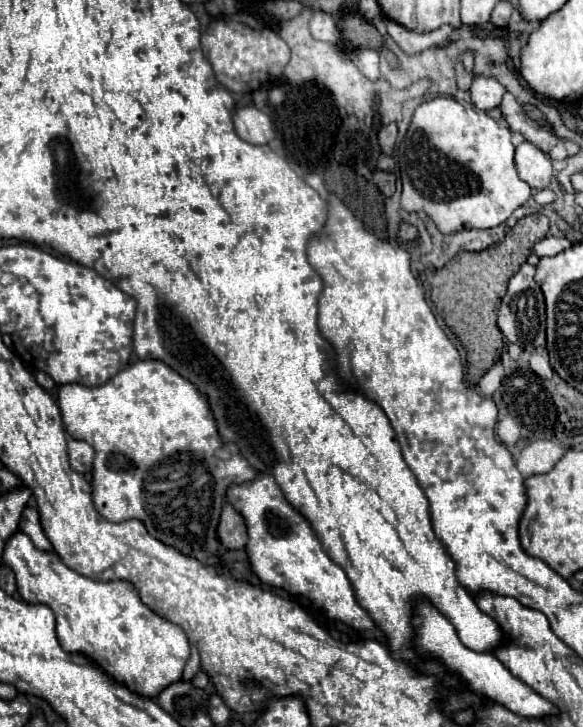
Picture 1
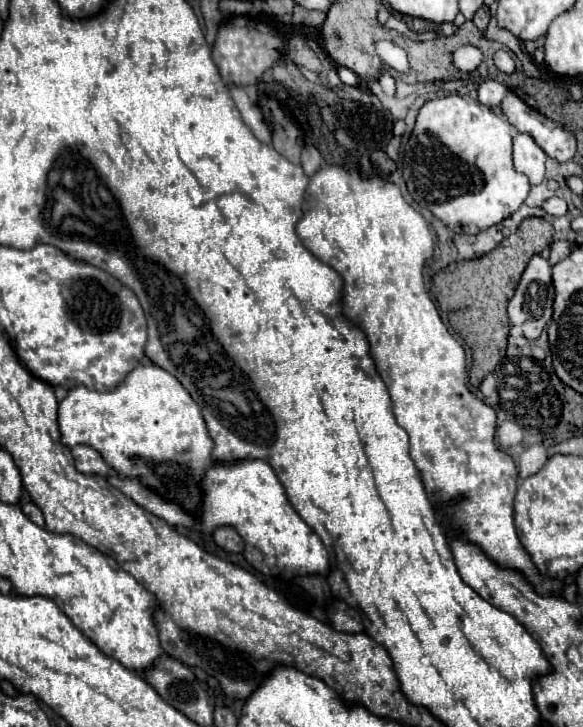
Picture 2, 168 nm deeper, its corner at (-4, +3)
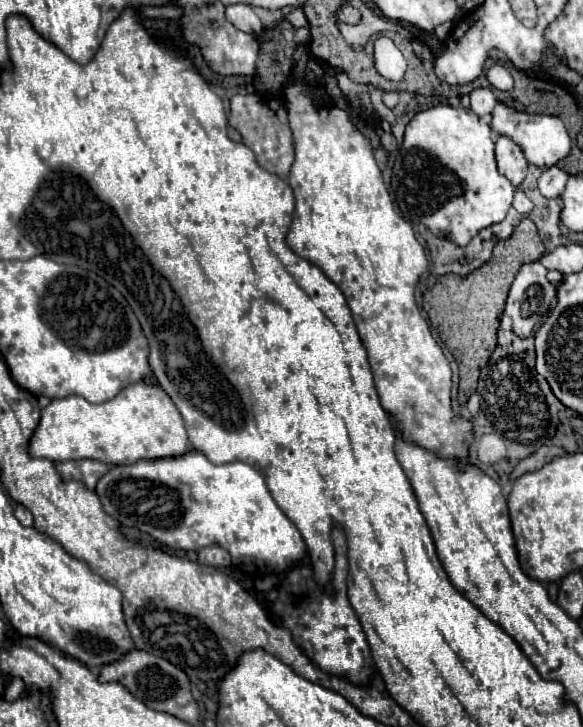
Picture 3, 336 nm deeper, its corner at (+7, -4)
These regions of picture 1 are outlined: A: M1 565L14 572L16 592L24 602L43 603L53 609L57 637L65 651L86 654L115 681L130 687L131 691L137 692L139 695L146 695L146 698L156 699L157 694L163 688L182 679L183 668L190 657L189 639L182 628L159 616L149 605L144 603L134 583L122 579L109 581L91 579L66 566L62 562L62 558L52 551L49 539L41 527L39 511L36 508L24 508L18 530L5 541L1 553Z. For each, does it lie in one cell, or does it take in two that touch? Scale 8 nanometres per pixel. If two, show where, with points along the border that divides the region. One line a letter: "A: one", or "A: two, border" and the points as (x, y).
A: two, border (18, 529), (36, 547), (51, 551)

